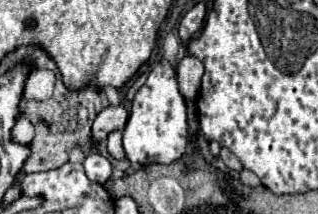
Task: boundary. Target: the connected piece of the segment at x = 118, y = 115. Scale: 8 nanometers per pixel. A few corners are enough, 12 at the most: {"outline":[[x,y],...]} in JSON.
{"outline":[[123,105],[103,109],[93,121],[93,139],[105,141],[123,129],[129,113]]}

